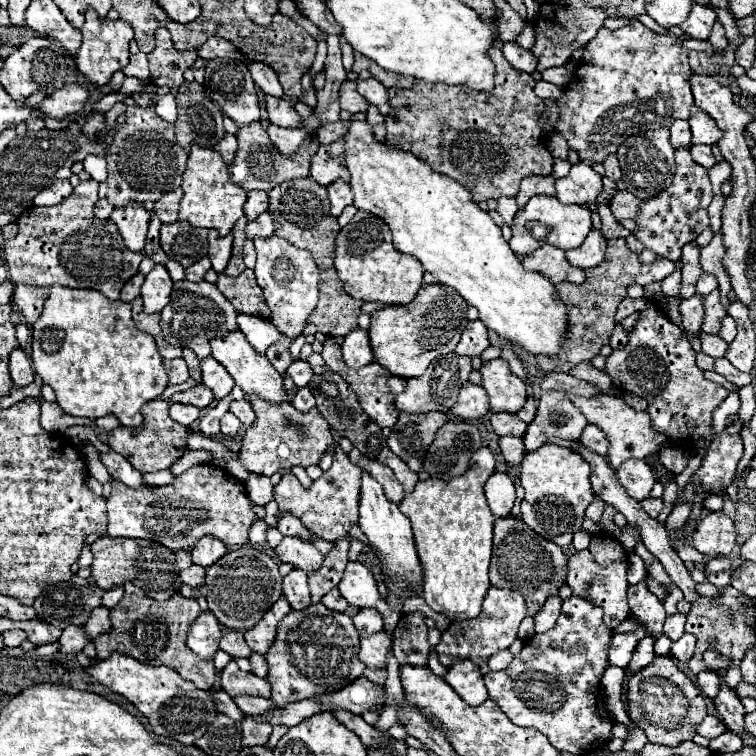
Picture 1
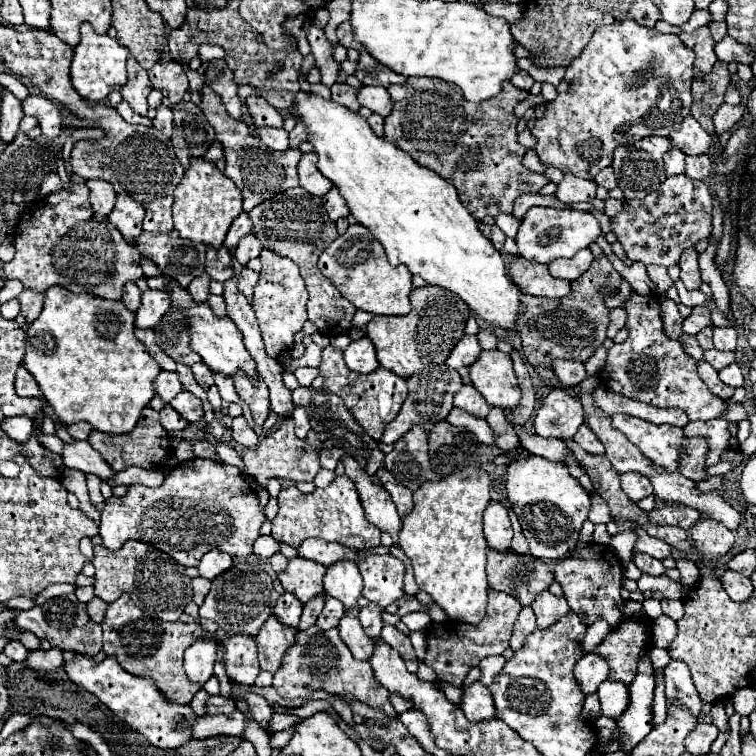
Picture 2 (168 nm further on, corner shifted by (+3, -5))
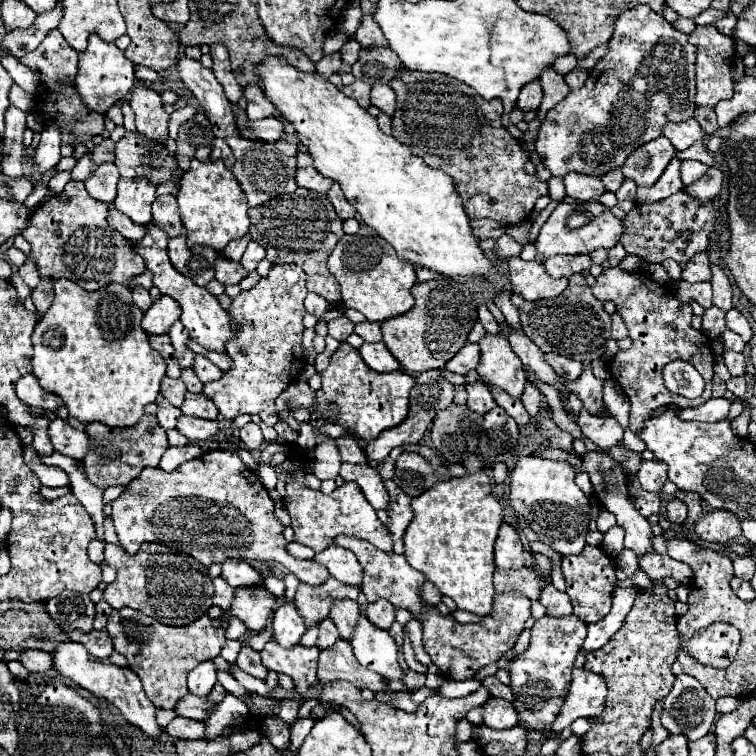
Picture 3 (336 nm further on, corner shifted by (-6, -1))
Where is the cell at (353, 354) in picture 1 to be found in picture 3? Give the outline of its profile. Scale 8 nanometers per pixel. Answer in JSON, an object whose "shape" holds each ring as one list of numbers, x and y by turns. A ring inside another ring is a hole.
{"shape":[[364,343,360,347,360,353,362,353,364,363,378,373,388,373,388,371,400,369,400,363,396,361,396,357,392,357,392,353,388,351,388,347,384,343]]}

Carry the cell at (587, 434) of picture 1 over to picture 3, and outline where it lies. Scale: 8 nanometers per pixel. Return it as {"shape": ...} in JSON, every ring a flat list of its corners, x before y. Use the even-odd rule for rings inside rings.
{"shape":[[582,409,578,415,578,425,582,429,582,435,600,449,610,449,622,441,624,429,614,417,594,417]]}

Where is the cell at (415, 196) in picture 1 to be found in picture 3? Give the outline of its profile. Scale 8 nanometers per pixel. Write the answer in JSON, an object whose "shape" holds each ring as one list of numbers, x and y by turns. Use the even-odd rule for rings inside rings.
{"shape":[[266,55,256,67,256,75,262,79,262,93,268,97,270,103,276,105,280,117,294,125,300,143,308,147,316,171,340,183,346,199,350,201,350,205,354,205,360,219,378,235,382,235,402,259,406,259,414,267,428,267,440,275,452,277,482,279,484,275,494,271,496,265,490,263,478,247,478,239,472,235,470,221,462,209,462,199,458,197,452,179,444,171,430,169,422,161,422,157,412,155,408,145,402,145,394,137,384,135,378,127,376,117,362,109,354,99,346,97,326,77,318,73,302,73,284,57,276,55]]}

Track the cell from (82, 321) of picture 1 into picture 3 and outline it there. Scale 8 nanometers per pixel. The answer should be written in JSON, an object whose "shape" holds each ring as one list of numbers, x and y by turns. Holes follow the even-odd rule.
{"shape":[[68,279,54,283,54,301,50,309,40,317,32,333,34,357,32,373,40,381,40,387,58,395,68,407,70,417,82,423,98,421,108,427,132,427,144,415,144,407,154,403,160,393,160,381,166,375,166,363,160,353,148,343,148,335,140,327,142,311,134,305,132,293,124,285,106,285,98,291,84,291,80,285]]}

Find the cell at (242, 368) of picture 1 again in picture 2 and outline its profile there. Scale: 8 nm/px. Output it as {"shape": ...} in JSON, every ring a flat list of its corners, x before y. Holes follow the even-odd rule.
{"shape":[[177,281,171,283,171,301,173,307,177,309,185,309,185,315,189,317,189,325,191,325,191,349,195,353,201,355,203,363,215,371,215,373,223,373,225,377,233,377,239,371,243,371,251,381,257,379,257,367,253,357,249,357,249,351,245,349,243,341,241,341,241,331,233,325,233,321,229,321,229,317,215,317,209,309,207,303,195,303,191,299,191,295,187,293,187,289,183,289]]}

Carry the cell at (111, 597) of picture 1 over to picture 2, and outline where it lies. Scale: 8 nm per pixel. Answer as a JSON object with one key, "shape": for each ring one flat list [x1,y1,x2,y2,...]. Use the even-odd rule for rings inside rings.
{"shape":[[99,597,91,599,91,601,87,603,87,613,89,613,91,621,95,621,95,623,101,623,101,621,103,621,103,617,105,617,105,609,107,609,107,607,109,607,109,603,101,601]]}

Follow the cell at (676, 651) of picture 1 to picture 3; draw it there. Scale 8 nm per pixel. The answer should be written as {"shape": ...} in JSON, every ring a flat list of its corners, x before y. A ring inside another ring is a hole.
{"shape":[[678,675,668,697,662,703,662,715,660,715,660,723,662,727,668,731,670,737,684,733,684,737,688,741,696,741,700,737,704,737,716,719,716,709,714,709,716,701,706,693,706,689,702,689,702,685,690,677,690,675]]}

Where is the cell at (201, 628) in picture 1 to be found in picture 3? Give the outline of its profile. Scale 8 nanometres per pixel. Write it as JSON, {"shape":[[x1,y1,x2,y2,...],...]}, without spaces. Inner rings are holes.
{"shape":[[212,661,200,663,190,675,188,675,188,691,198,697,206,697,216,683,216,667]]}

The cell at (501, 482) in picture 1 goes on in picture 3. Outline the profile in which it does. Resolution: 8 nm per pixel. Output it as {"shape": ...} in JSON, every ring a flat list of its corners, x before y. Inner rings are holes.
{"shape":[[508,523,500,527,496,549,494,549,494,563,498,569,520,569,524,565,524,551,522,551,520,535]]}

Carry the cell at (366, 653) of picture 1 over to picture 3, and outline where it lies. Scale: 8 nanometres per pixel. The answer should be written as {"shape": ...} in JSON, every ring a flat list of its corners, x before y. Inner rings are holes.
{"shape":[[350,599,334,601,334,605,330,607,330,619,334,621,334,625,340,631,340,637,344,637,344,639,348,639,352,635,358,615,360,615,358,603,350,601]]}

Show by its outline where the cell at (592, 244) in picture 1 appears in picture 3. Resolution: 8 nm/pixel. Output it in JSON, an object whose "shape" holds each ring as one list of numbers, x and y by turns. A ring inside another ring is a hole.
{"shape":[[558,255,558,257,548,257,548,261,542,261,542,265,550,277,568,279,574,273,582,273,590,269,592,261,588,255]]}

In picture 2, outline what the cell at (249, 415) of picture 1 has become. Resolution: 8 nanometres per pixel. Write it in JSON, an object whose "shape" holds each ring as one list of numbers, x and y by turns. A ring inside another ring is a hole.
{"shape":[[239,415,233,419,231,423,231,433,233,433,233,439,245,447,255,447,259,443,259,435,247,425,245,417]]}

